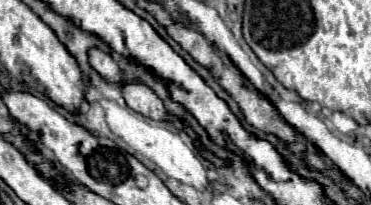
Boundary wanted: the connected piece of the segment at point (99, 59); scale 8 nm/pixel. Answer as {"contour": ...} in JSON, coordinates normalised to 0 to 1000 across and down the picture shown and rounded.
{"contour":[[[243,244],[243,312],[280,390],[291,390],[291,400],[323,400],[329,390],[329,361],[323,361],[323,341],[318,341],[318,322],[296,263],[286,263],[275,244]]]}

